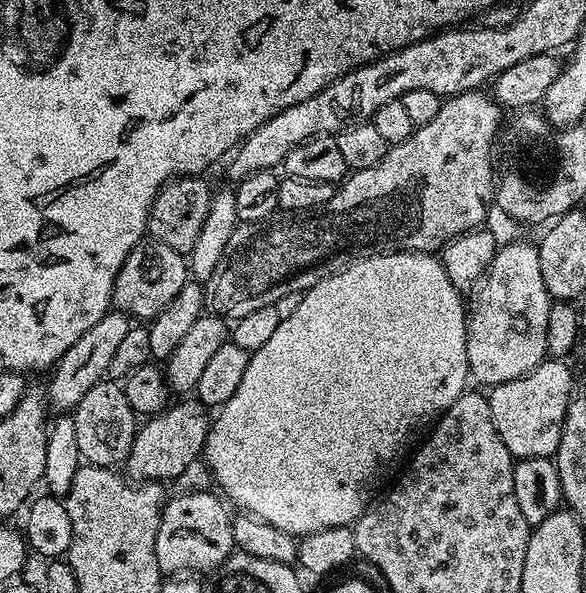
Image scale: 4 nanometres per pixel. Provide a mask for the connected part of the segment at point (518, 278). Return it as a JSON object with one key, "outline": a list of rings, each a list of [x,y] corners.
{"outline":[[[503,242],[473,295],[466,316],[470,379],[489,389],[504,381],[516,381],[539,367],[547,358],[548,309],[552,300],[544,285],[544,273],[540,273],[537,246],[533,242]]]}

